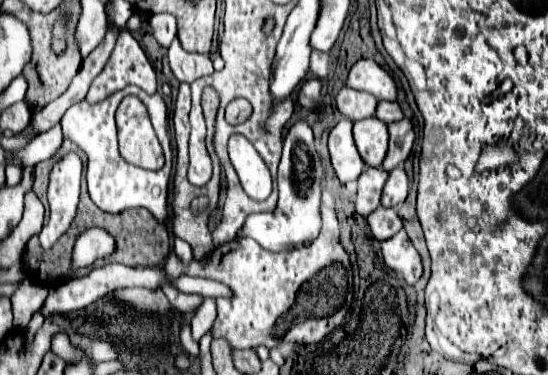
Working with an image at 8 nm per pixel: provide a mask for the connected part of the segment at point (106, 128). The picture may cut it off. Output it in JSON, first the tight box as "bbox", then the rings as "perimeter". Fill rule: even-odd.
{"bbox":[60,86,172,222],"perimeter":[[[126,86],[124,90],[108,96],[106,100],[98,102],[98,104],[88,104],[78,102],[72,108],[66,110],[66,114],[60,120],[62,126],[62,134],[66,140],[72,140],[86,156],[88,156],[88,168],[86,168],[86,180],[88,180],[88,192],[92,202],[112,214],[118,214],[126,208],[138,208],[144,206],[148,208],[160,222],[166,222],[168,216],[168,182],[170,182],[170,172],[172,172],[172,146],[170,146],[170,138],[168,138],[168,112],[166,112],[166,104],[162,100],[162,96],[156,92],[152,96],[148,96],[144,90],[136,88],[136,86]],[[124,96],[138,96],[144,106],[148,108],[148,116],[150,122],[154,126],[154,132],[162,144],[164,156],[166,156],[166,164],[152,172],[152,170],[144,170],[144,168],[136,168],[128,162],[122,160],[122,156],[118,154],[118,140],[116,140],[116,122],[114,122],[114,112],[118,108],[118,104],[122,102]]]}

